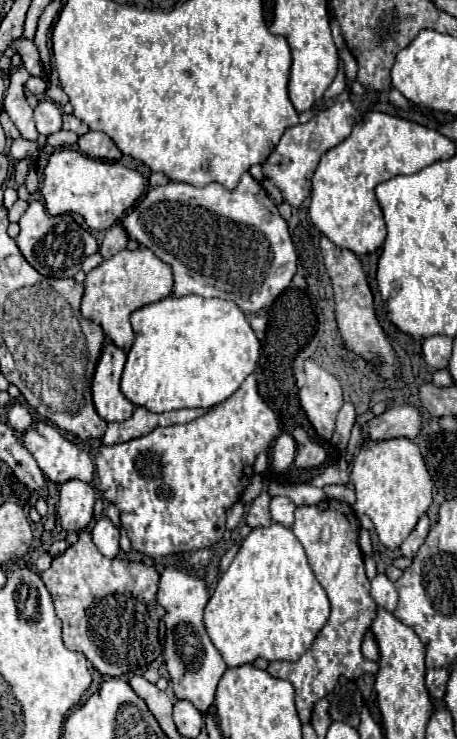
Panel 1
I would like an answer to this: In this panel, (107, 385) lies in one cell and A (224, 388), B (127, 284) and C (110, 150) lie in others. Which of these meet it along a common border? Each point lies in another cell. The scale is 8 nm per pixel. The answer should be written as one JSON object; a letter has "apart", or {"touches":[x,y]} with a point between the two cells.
{"A":{"touches":[120,384]},"B":{"touches":[115,344]},"C":"apart"}

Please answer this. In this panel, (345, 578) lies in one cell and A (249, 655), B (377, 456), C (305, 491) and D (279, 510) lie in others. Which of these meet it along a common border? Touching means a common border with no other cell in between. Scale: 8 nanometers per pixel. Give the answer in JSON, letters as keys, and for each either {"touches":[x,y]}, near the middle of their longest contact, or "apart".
{"A":{"touches":[323,590]},"B":{"touches":[355,512]},"C":{"touches":[312,504]},"D":{"touches":[294,516]}}

